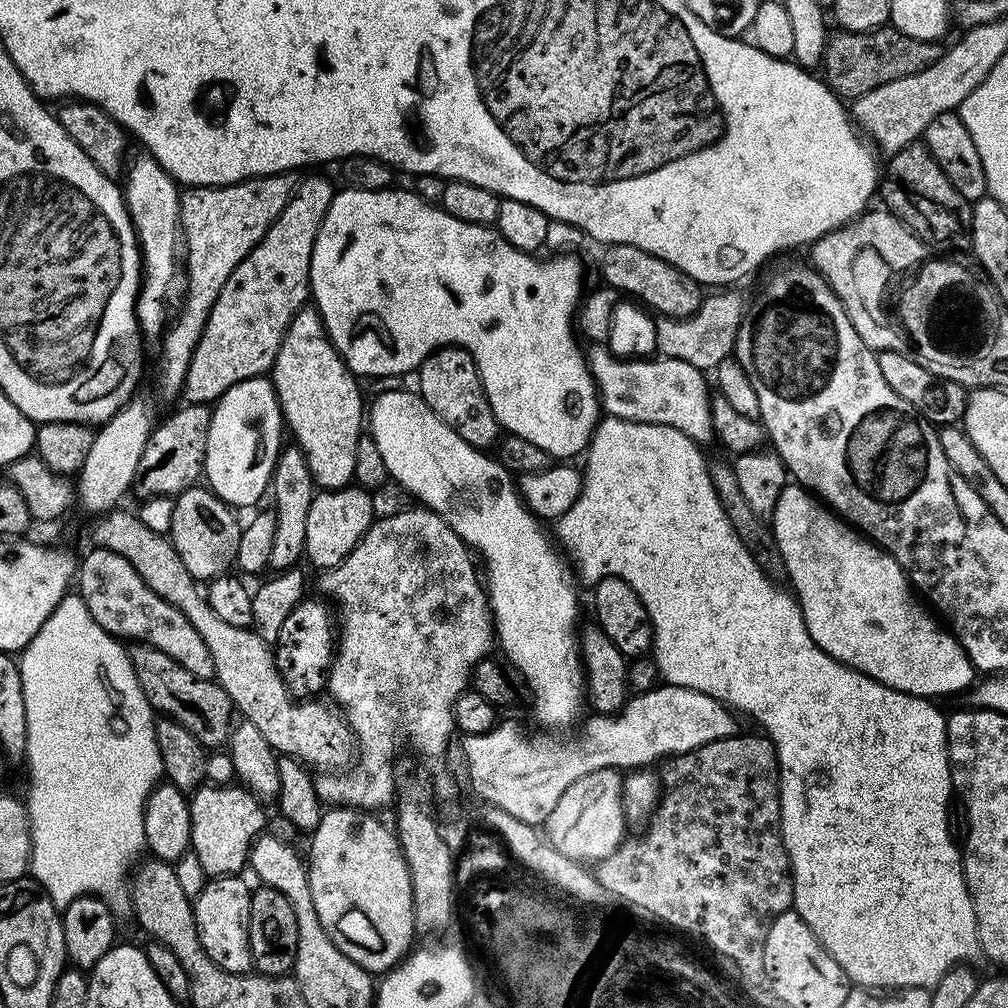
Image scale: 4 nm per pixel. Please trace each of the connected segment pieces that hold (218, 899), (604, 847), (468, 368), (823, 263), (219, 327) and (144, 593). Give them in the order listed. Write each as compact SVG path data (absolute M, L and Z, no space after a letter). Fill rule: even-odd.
M243 875L217 876L209 879L207 886L192 900L194 922L198 926L198 938L202 938L202 950L222 970L239 976L251 973L250 950L250 902L253 889L248 888Z
M603 768L586 778L578 778L574 786L558 798L558 806L550 810L546 821L546 840L567 858L581 862L605 860L624 843L624 781L614 768Z
M453 346L451 348L440 348L437 352L431 352L420 364L418 369L419 376L419 396L426 402L426 406L430 410L434 410L434 414L438 414L442 418L442 422L446 422L446 426L450 426L450 430L454 430L454 434L458 434L458 438L462 438L472 448L481 450L491 449L491 444L493 447L499 441L502 435L500 423L496 421L496 415L493 414L490 402L484 393L484 383L478 374L478 366L466 349Z
M865 211L863 216L857 216L851 224L845 224L844 227L826 234L810 248L811 267L827 280L849 310L878 307L892 275L899 268L910 267L912 260L921 259L921 237L891 212L872 211Z
M308 176L299 181L282 214L272 223L270 230L250 250L250 254L226 278L226 286L222 286L222 294L218 294L218 302L214 302L214 310L210 310L210 318L206 322L206 330L202 330L202 338L190 358L190 370L186 370L183 399L189 404L207 404L219 400L230 386L238 386L238 382L246 382L255 376L271 373L272 363L276 360L278 350L282 346L284 336L288 333L290 322L297 312L310 300L310 262L314 254L314 242L318 238L318 230L326 218L326 210L330 210L330 202L336 196L337 189L324 176Z
M93 547L78 564L78 594L86 602L86 610L90 610L90 618L102 626L112 636L123 638L128 642L152 644L162 654L170 654L178 666L186 666L190 674L203 680L212 680L216 675L214 658L210 658L210 650L206 650L206 642L202 642L202 634L190 626L190 622L170 602L158 598L146 582L122 558L122 554L114 554L105 548Z

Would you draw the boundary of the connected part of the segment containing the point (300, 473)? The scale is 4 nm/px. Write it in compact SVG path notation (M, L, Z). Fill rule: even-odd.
M295 446L281 447L276 458L276 468L272 472L270 496L276 499L274 511L276 514L276 537L272 551L271 567L276 570L297 567L304 556L306 542L306 517L310 514L310 502L318 489L312 472L308 468L302 450Z

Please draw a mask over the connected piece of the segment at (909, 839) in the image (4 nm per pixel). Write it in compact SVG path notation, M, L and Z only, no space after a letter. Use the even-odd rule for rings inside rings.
M605 415L597 423L596 431L593 432L591 441L586 449L588 461L582 464L582 475L584 478L582 490L578 494L574 506L570 506L570 510L566 510L566 514L562 514L560 519L555 521L555 539L558 541L559 547L570 557L571 563L578 569L578 576L581 581L589 580L589 585L595 586L600 580L605 580L607 576L617 576L618 578L622 578L622 582L626 582L632 587L634 594L638 594L638 598L642 598L642 606L646 606L646 614L652 622L652 648L654 649L657 670L659 675L667 683L689 688L690 690L698 690L702 694L710 694L710 698L722 701L725 706L732 709L733 712L739 714L741 717L749 716L750 719L757 720L765 728L761 729L766 733L768 739L771 740L772 745L776 747L776 757L780 763L780 833L784 835L784 848L788 852L788 863L792 865L792 899L794 901L794 910L806 922L806 926L810 926L810 930L814 930L818 942L822 942L822 946L831 954L834 962L838 962L838 966L842 966L842 970L848 975L849 981L853 985L869 990L903 990L906 988L936 984L942 978L942 974L949 972L958 963L971 961L971 956L974 954L977 955L980 952L980 939L978 938L978 930L976 929L976 915L974 914L972 899L968 893L968 883L964 877L962 852L952 835L952 831L948 828L948 805L953 799L954 789L952 787L950 766L948 765L948 721L945 713L940 713L932 705L935 703L931 699L899 692L882 682L878 682L874 678L870 678L864 672L859 672L856 668L847 668L845 664L838 663L833 656L826 654L816 645L814 638L808 632L808 627L804 621L804 613L800 611L797 597L791 591L788 591L789 593L783 592L780 589L781 585L772 581L758 566L758 562L754 562L754 558L746 550L746 546L738 538L738 534L734 534L734 526L730 526L730 518L726 518L726 510L722 510L722 502L718 502L718 494L714 490L712 480L708 477L708 464L700 452L703 452L701 445L697 444L696 441L689 438L686 434L682 434L682 430L678 430L674 426L634 422L633 420L623 420L617 416Z

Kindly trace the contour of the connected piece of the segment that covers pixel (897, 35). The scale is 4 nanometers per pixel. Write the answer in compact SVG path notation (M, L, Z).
M891 26L876 28L872 32L836 30L829 35L828 45L824 48L822 76L837 96L851 102L862 94L870 94L870 90L878 86L886 86L886 82L898 82L898 78L910 78L910 74L934 66L941 51L937 41L910 38Z

